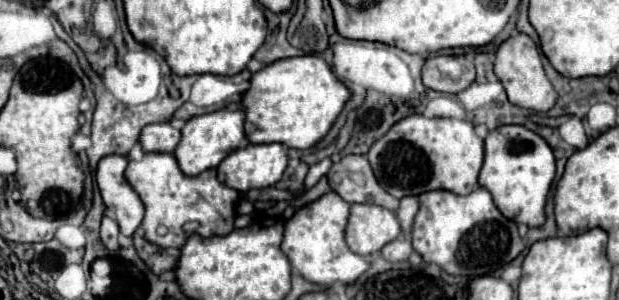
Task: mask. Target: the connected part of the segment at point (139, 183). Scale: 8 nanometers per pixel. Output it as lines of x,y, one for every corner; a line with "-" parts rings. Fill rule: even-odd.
151,152
139,162
131,160
125,178
145,204
145,218
141,224
145,228
145,238
161,248
181,248
187,242
187,234
183,230
185,222
199,222
201,226
197,228
197,234
203,236
225,236
235,228
235,206
241,194
219,182
215,168
205,170
199,176
187,176
181,172
173,154
-
161,228
165,230
163,234

